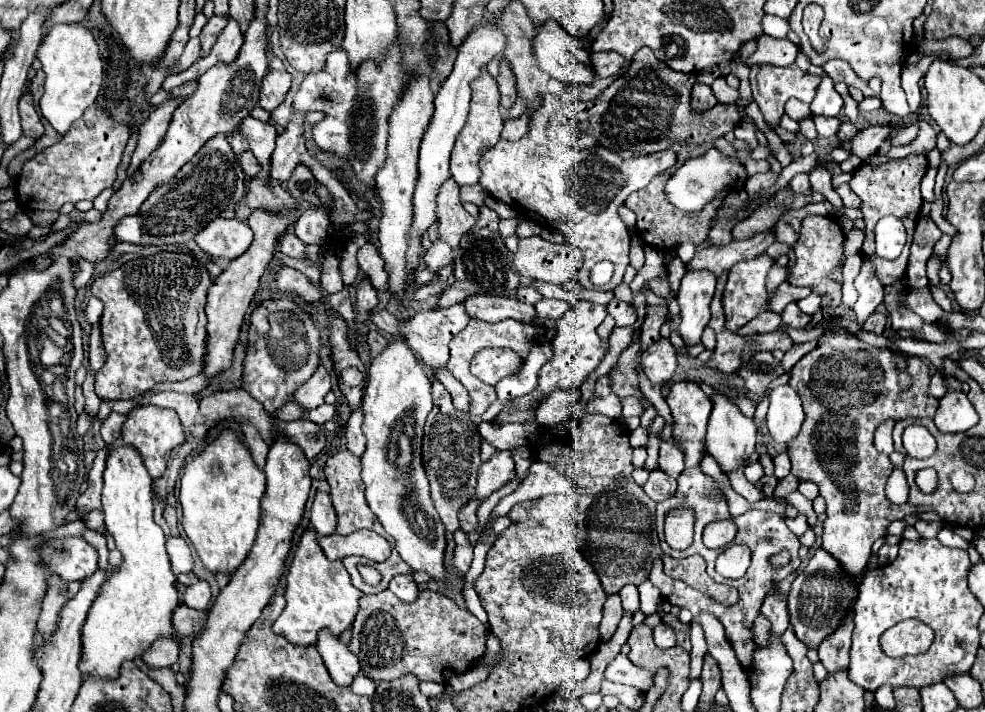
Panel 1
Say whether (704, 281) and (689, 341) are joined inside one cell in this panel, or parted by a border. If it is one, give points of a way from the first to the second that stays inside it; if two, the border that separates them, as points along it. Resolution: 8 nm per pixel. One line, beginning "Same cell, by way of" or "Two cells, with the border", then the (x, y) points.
Same cell, by way of (689, 295)

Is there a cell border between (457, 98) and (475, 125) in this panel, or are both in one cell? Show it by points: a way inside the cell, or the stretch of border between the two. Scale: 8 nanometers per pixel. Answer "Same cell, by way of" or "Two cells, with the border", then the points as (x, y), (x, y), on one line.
Two cells, with the border (451, 157), (454, 151), (454, 144), (457, 143), (458, 134), (464, 128), (470, 113), (470, 84), (477, 80), (478, 76), (481, 76), (485, 70)

